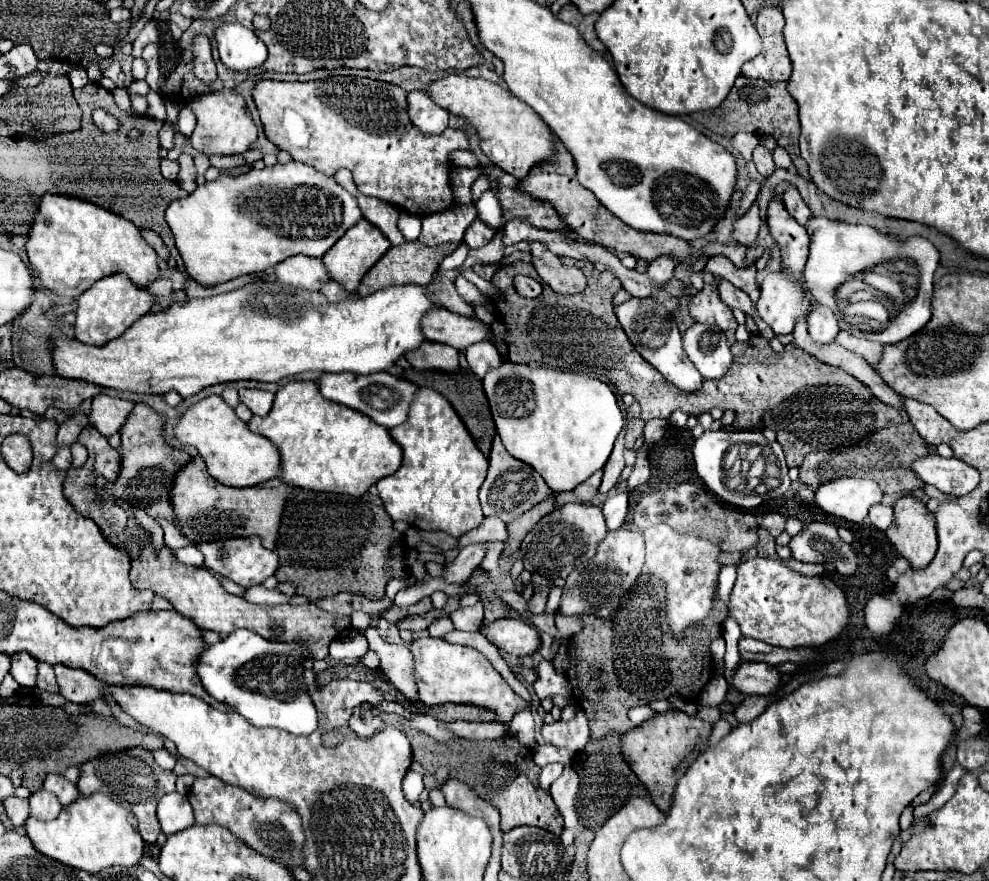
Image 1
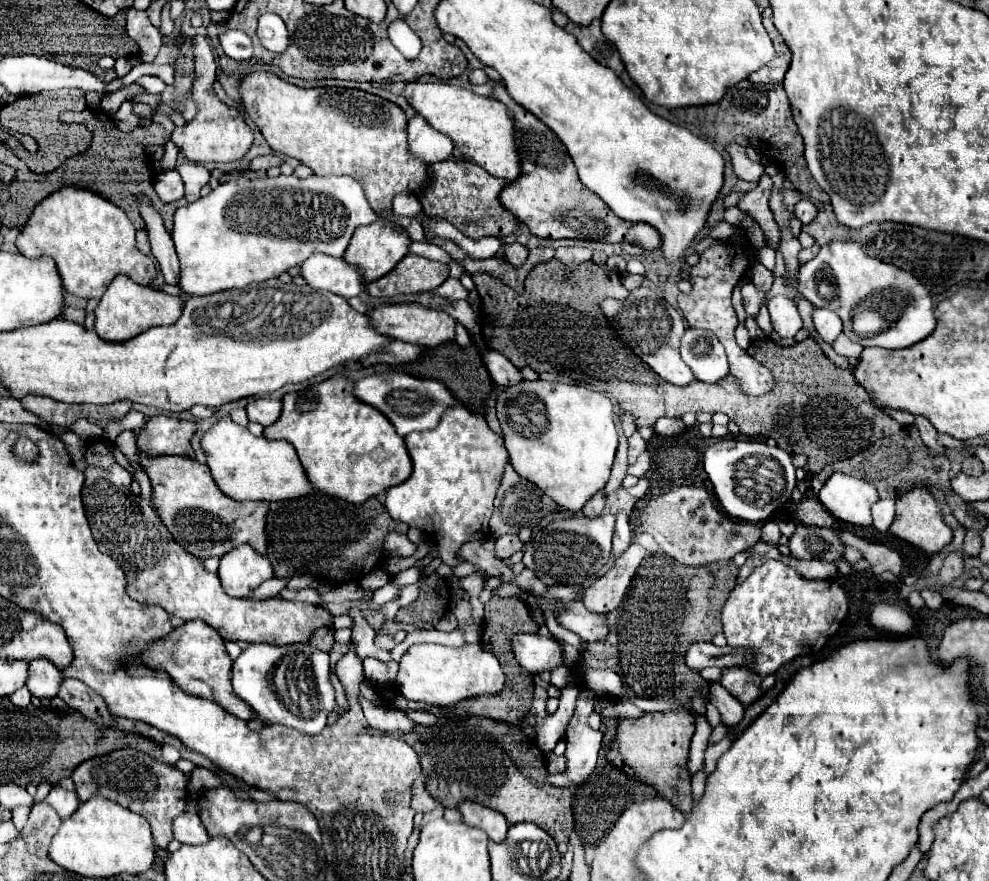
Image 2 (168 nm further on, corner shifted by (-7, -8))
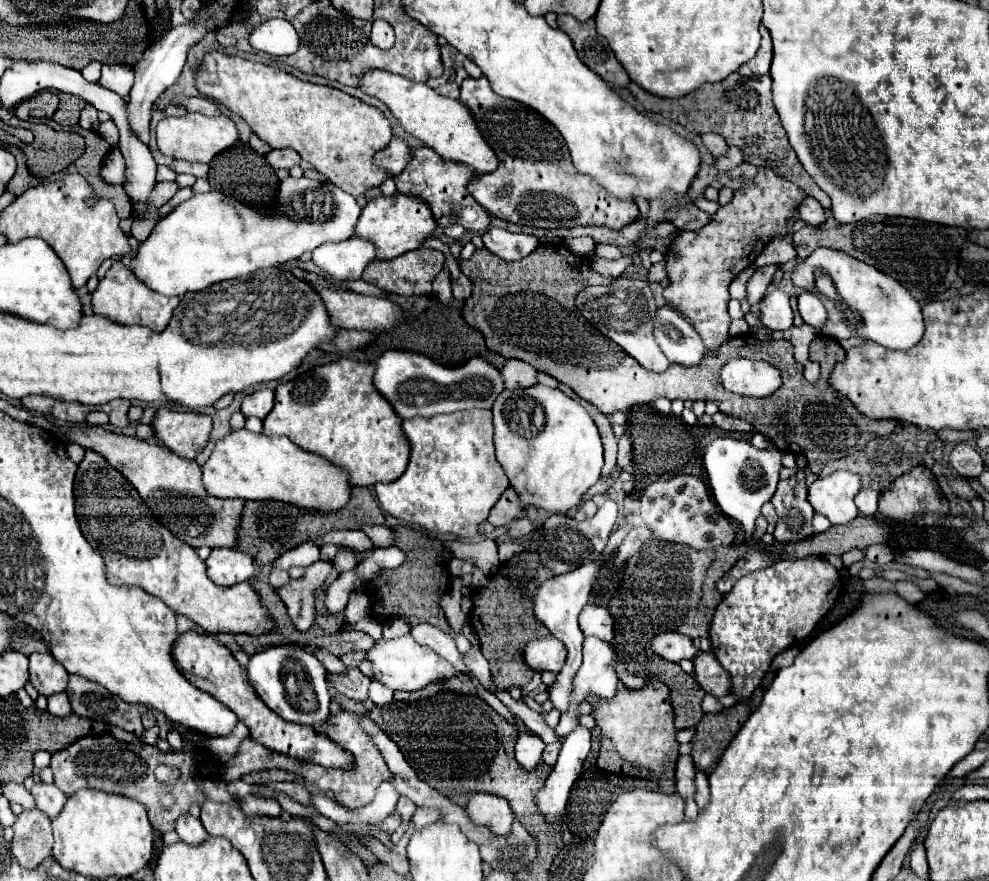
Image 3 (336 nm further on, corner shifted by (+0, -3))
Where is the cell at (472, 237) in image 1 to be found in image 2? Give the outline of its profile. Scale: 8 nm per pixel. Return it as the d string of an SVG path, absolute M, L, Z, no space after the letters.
M449 159L443 163L433 163L429 167L431 173L431 185L429 189L419 197L423 211L427 215L435 215L441 219L447 219L451 225L455 225L463 235L471 237L473 241L483 239L485 235L495 237L507 237L519 229L517 217L503 209L499 195L507 187L507 181L491 177L487 171L483 171L479 165L463 159Z

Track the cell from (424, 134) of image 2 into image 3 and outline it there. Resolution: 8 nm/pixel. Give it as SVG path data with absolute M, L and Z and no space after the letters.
M392 138L390 144L374 156L374 160L378 168L384 168L390 176L396 176L410 160L410 146L406 146L400 138Z

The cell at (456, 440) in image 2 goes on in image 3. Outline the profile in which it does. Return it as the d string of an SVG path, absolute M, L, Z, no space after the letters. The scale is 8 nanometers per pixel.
M460 410L454 414L432 416L430 420L404 420L406 436L412 444L406 472L382 486L376 484L380 506L394 518L422 526L428 532L474 538L478 524L488 518L496 500L510 486L494 456L494 426L490 410Z

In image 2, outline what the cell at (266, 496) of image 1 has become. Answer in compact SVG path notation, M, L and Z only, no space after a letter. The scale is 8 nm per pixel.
M141 455L141 465L153 485L153 501L161 521L167 525L173 539L199 559L223 557L231 549L249 543L257 553L267 555L267 501L235 501L227 497L213 481L209 467L187 457L147 457Z

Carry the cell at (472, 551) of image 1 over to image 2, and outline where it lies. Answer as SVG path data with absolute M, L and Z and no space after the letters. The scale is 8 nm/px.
M503 535L495 541L495 557L499 557L501 561L509 559L513 553L517 553L521 549L523 549L523 543L519 541L517 535Z

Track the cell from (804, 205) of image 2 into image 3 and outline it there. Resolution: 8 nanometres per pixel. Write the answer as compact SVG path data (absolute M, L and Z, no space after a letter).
M810 196L802 200L802 204L800 204L798 212L800 212L800 218L802 218L804 222L812 224L812 226L822 226L822 224L826 222L824 208L820 206L820 202L818 202L818 200L814 200L814 198L810 198Z

